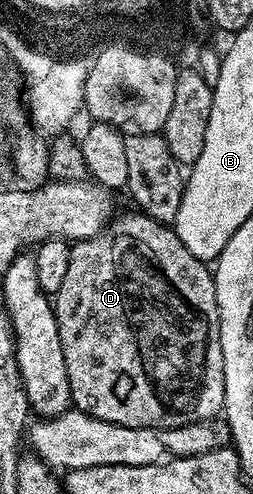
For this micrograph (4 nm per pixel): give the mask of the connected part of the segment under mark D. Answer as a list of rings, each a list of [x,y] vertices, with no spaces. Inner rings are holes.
[[[140,211],[125,213],[109,222],[96,237],[78,241],[70,248],[67,275],[63,290],[52,298],[53,312],[57,314],[59,341],[63,347],[63,359],[67,363],[67,379],[73,396],[72,404],[81,412],[107,423],[119,423],[123,427],[159,427],[186,425],[196,421],[212,421],[225,408],[225,380],[223,379],[223,347],[219,339],[221,324],[217,310],[215,283],[210,266],[195,259],[187,247],[175,235],[168,224],[156,221]],[[71,289],[77,289],[72,297]]]

